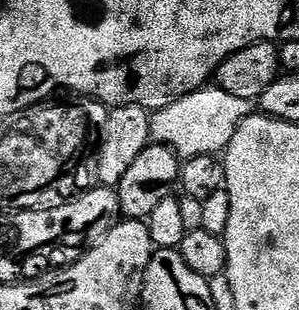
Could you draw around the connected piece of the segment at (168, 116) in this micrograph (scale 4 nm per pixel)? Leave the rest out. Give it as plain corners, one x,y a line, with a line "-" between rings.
216,86
197,88
191,94
171,102
171,106
156,109
150,115
150,141
167,146
185,160
196,156
217,156
229,147
235,130
248,116
254,115
254,101
235,98

